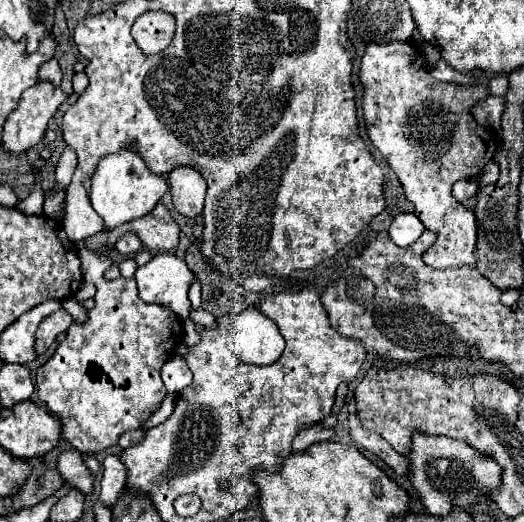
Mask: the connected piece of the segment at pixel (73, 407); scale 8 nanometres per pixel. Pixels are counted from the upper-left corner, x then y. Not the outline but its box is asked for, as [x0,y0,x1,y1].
[35,248,183,454]

